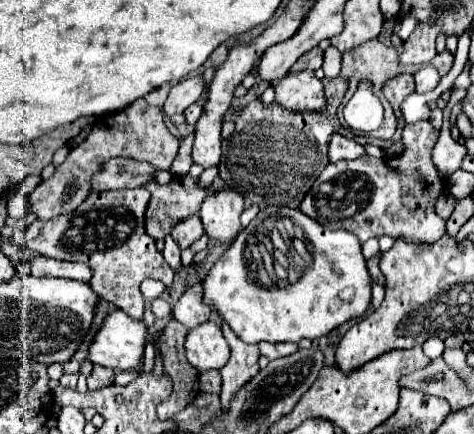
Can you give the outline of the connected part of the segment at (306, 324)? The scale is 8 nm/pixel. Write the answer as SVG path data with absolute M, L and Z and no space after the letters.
M281 207L278 215L297 222L305 230L305 238L309 238L309 246L313 246L313 266L309 270L305 270L295 284L281 286L281 288L278 285L265 288L259 286L253 278L249 277L249 270L245 258L243 258L243 250L245 250L246 237L255 233L257 229L255 220L237 235L235 242L229 246L229 250L213 264L213 268L207 272L207 276L203 280L205 302L211 302L213 308L221 312L223 320L247 344L257 344L261 340L267 340L267 342L299 342L301 338L315 340L315 338L327 336L331 330L335 330L343 322L363 316L371 304L373 278L367 270L365 256L361 254L361 242L355 234L349 234L345 230L329 230L327 226L321 226L313 218L301 214L299 208Z

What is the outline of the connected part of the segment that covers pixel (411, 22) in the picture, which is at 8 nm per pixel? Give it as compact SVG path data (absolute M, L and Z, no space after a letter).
M409 16L409 18L401 20L399 38L401 38L401 40L407 40L407 38L409 38L409 34L411 34L411 32L417 28L417 24L419 24L419 20L417 20L417 18L413 18L413 16Z

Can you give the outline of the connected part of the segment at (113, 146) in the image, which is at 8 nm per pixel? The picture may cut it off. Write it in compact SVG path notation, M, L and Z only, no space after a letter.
M139 98L125 110L109 114L109 126L103 122L97 122L91 128L87 138L69 152L67 160L55 170L55 174L49 180L43 180L35 188L35 192L27 196L29 210L39 220L49 220L49 218L77 210L77 206L81 206L81 202L85 202L87 194L91 192L89 182L93 174L101 170L105 160L119 156L127 157L133 160L145 160L157 166L159 170L169 170L177 152L179 152L179 140L167 130L161 108L151 106L145 98Z

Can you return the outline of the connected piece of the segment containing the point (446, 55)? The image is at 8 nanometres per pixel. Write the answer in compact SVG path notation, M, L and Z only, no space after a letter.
M445 50L445 52L437 54L437 56L431 60L431 64L439 70L441 76L445 76L445 74L451 70L451 66L453 66L453 54L451 54L449 50Z

